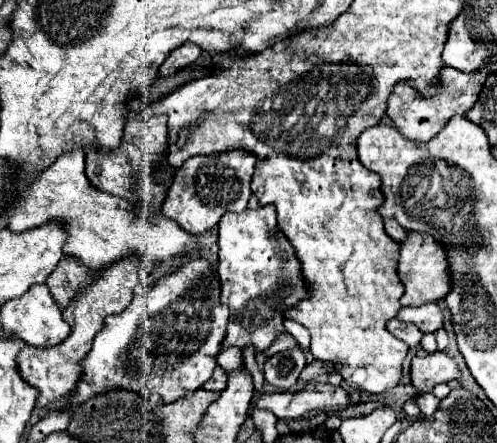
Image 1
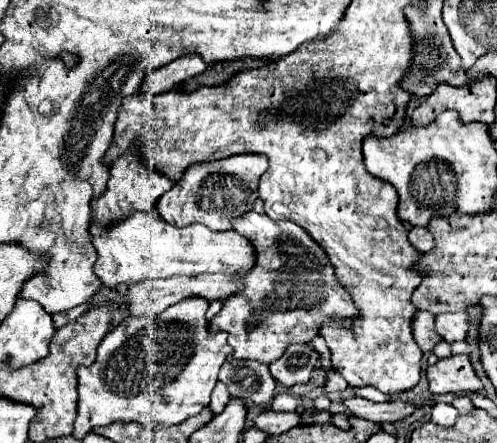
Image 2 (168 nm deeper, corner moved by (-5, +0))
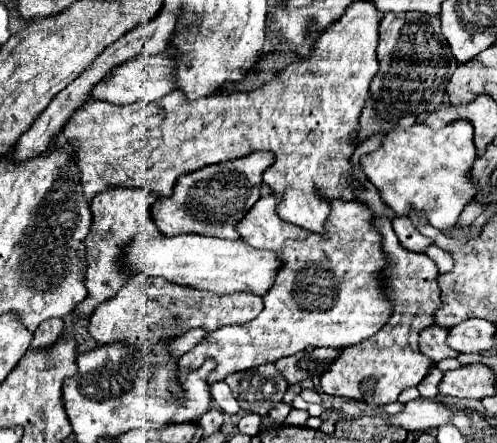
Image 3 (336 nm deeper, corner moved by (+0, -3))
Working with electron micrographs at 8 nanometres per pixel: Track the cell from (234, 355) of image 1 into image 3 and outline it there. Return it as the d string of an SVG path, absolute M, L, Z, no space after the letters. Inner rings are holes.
M274 364L256 366L250 370L234 372L224 378L242 410L254 414L268 414L278 404L288 388L286 380L274 370Z

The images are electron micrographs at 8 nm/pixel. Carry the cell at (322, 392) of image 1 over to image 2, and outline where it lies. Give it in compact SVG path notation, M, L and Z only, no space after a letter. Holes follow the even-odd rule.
M349 397L343 401L351 415L363 417L373 423L397 423L409 415L413 415L415 405L407 401L389 401L389 403L373 403L361 397Z

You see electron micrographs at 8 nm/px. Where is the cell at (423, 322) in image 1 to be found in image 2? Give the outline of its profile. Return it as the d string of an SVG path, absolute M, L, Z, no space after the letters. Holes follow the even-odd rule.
M465 311L437 315L437 321L435 321L437 333L439 333L447 343L465 341L465 339L467 339L469 325L471 325L471 317L469 317Z

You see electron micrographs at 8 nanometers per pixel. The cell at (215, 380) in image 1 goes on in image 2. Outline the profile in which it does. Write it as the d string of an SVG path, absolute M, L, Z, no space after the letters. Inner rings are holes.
M217 383L215 385L215 389L213 389L213 395L211 395L211 411L213 411L213 415L217 415L217 413L221 413L221 409L229 403L229 399L231 399L231 395L229 395L229 391L227 391L227 387L225 387L225 383Z

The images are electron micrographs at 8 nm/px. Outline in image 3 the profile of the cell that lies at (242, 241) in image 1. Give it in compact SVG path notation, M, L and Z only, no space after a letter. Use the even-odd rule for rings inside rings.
M272 194L260 198L236 224L236 232L246 244L276 252L282 262L274 286L262 298L264 310L246 324L218 330L218 342L208 334L190 352L180 356L182 366L202 366L206 358L216 360L218 364L210 372L210 384L232 372L276 362L300 350L318 346L340 350L362 342L376 334L392 314L392 304L386 300L380 282L384 268L380 234L370 226L372 212L366 204L334 200L326 234L322 236L282 222L274 212L276 204L278 198Z

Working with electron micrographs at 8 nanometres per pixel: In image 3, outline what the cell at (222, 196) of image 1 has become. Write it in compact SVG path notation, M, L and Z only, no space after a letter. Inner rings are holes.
M252 152L244 158L204 166L198 172L184 174L176 180L174 192L170 198L158 198L152 208L152 216L162 234L206 234L236 240L238 232L234 226L246 216L246 212L260 198L262 172L272 164L274 154Z

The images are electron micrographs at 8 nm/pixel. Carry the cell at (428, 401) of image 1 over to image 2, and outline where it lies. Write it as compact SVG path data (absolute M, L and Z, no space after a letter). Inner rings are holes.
M437 403L433 407L433 415L431 415L431 421L437 423L437 425L443 425L443 427L453 427L455 421L459 417L459 411L453 407L453 405L447 405L447 403Z

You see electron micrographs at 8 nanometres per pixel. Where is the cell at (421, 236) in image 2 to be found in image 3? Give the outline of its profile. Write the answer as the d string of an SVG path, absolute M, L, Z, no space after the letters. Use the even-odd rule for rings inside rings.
M430 244L430 246L424 250L424 254L436 262L436 266L438 266L440 272L450 272L450 270L452 270L452 264L454 264L454 262L452 262L450 254L444 252L444 250L440 250L438 246Z

